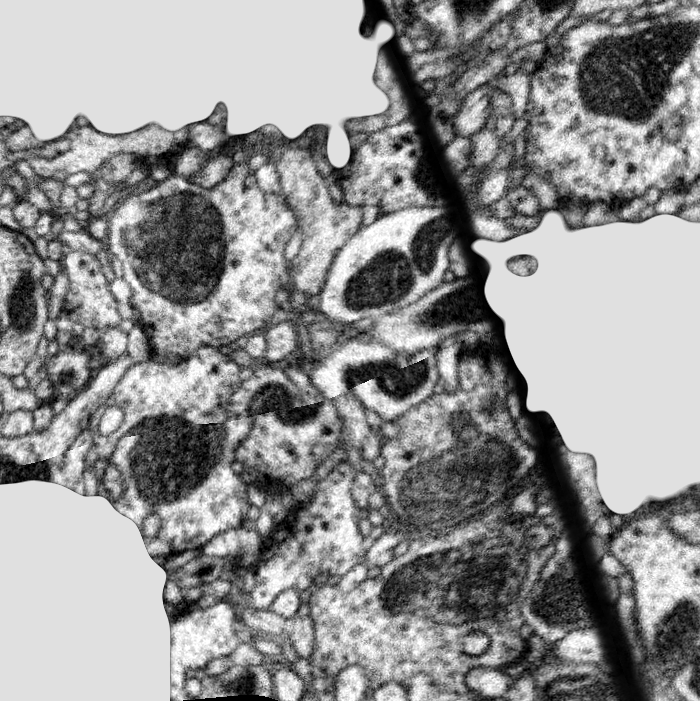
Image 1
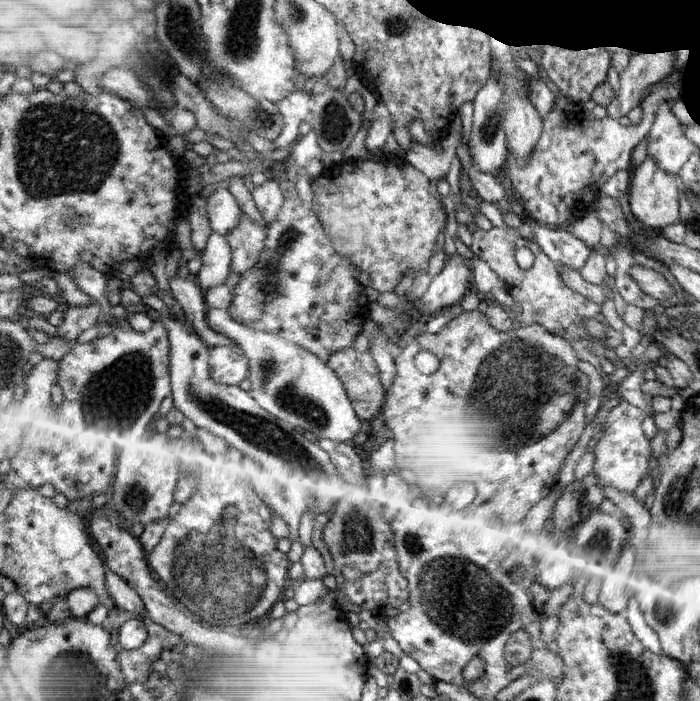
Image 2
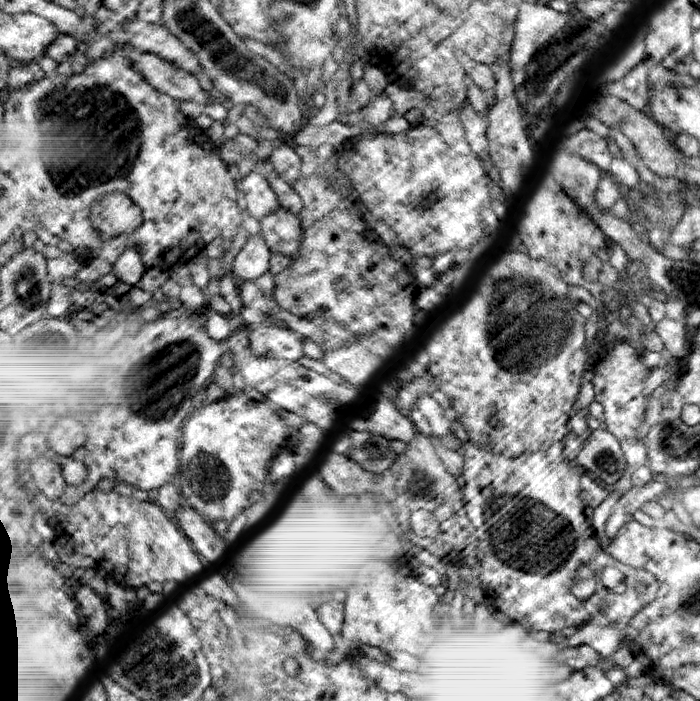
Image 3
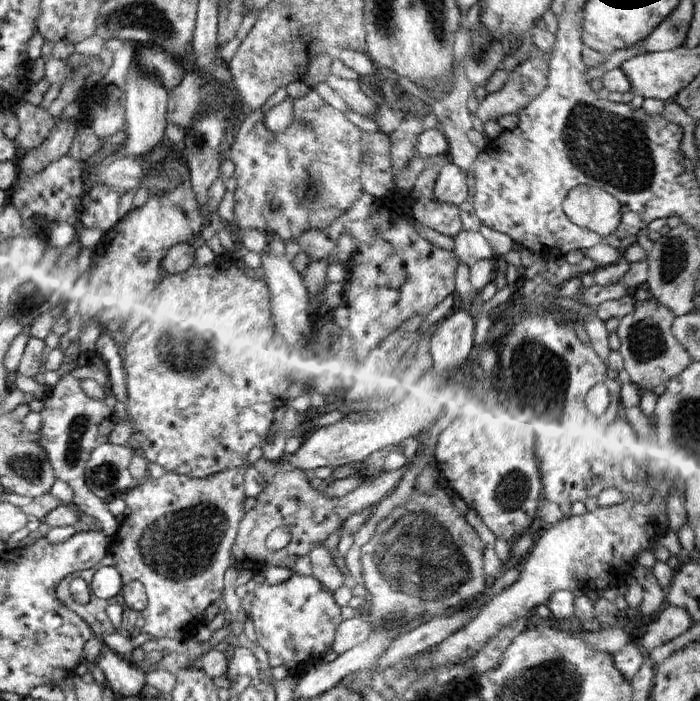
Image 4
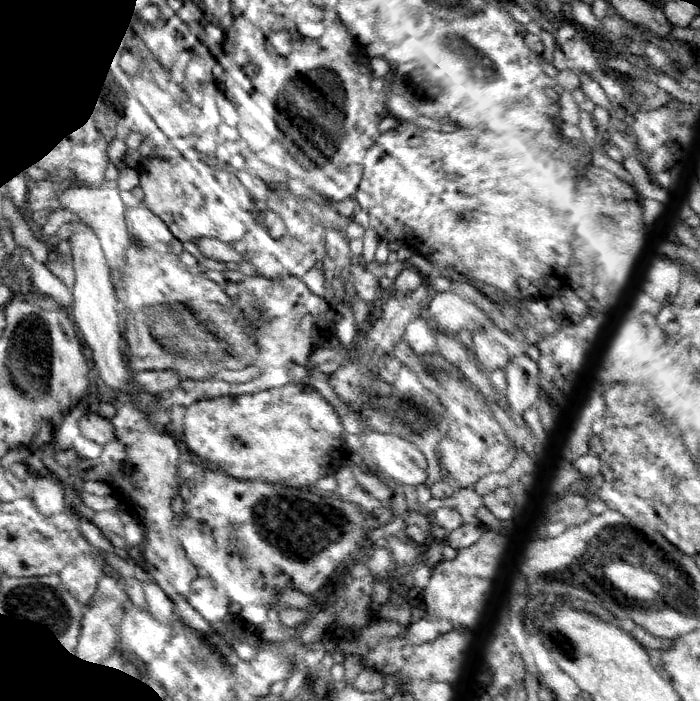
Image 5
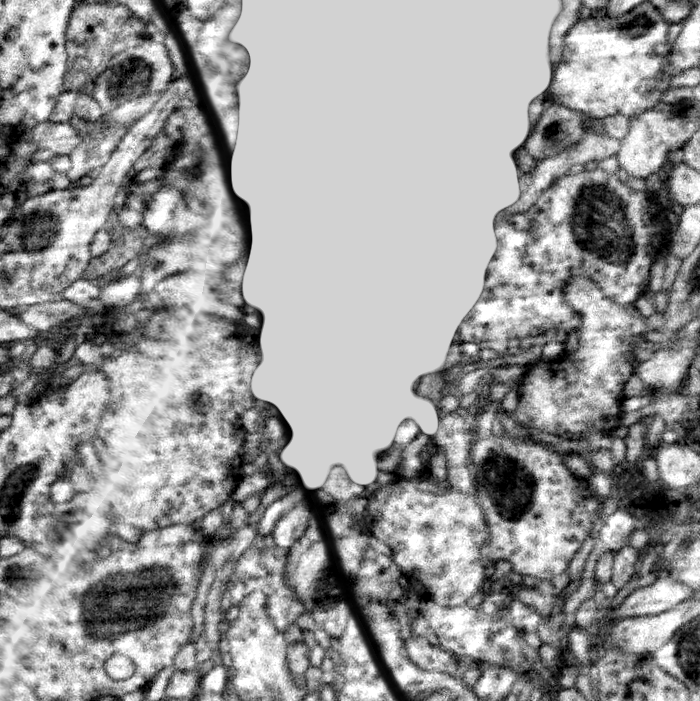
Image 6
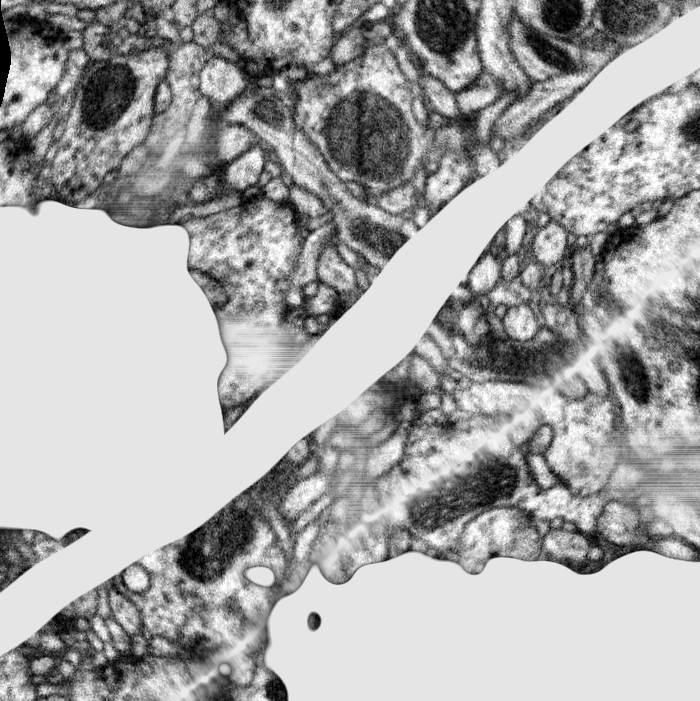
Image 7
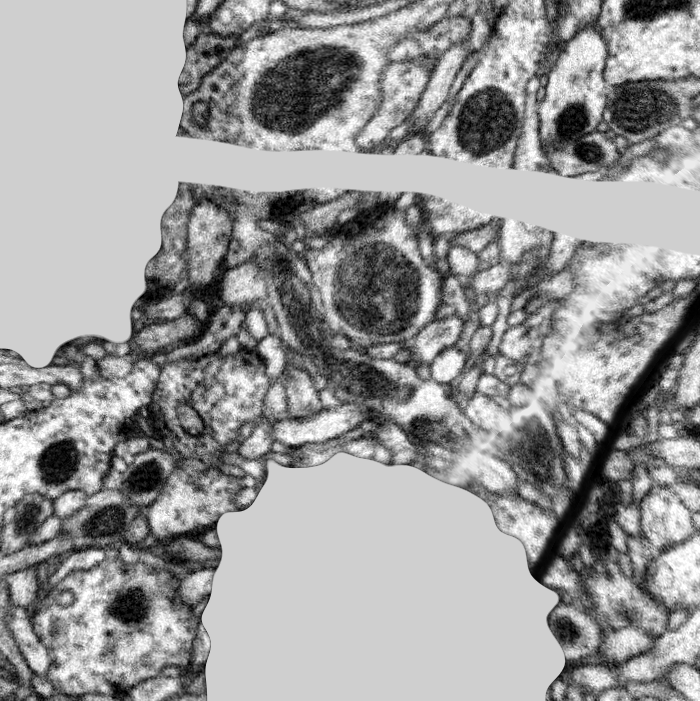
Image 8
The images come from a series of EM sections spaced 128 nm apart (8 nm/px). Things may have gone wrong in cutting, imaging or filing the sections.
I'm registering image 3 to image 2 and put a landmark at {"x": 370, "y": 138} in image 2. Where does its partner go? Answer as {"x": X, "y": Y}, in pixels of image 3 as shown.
{"x": 391, "y": 103}

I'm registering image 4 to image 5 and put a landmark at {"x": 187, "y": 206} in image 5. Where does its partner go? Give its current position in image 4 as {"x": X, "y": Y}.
{"x": 305, "y": 624}

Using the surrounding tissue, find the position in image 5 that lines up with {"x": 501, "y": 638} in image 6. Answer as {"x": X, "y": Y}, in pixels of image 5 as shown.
{"x": 129, "y": 449}

